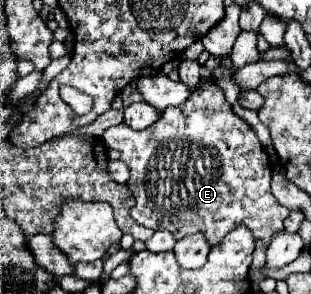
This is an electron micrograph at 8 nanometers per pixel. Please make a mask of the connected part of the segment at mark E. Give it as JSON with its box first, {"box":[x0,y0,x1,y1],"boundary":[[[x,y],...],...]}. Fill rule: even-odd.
{"box":[102,86,290,246],"boundary":[[[204,86],[182,106],[170,106],[166,112],[162,112],[158,122],[154,122],[154,126],[148,126],[146,130],[130,130],[130,126],[122,122],[108,128],[102,134],[102,140],[108,148],[118,150],[120,160],[128,164],[130,178],[126,186],[136,198],[130,214],[138,224],[146,228],[170,230],[176,240],[200,230],[206,234],[210,246],[216,246],[236,224],[246,224],[252,230],[254,238],[262,238],[264,242],[270,242],[270,236],[284,228],[282,222],[290,214],[290,210],[284,208],[270,192],[272,170],[268,154],[262,150],[262,144],[256,138],[254,130],[234,114],[220,86]]]}

